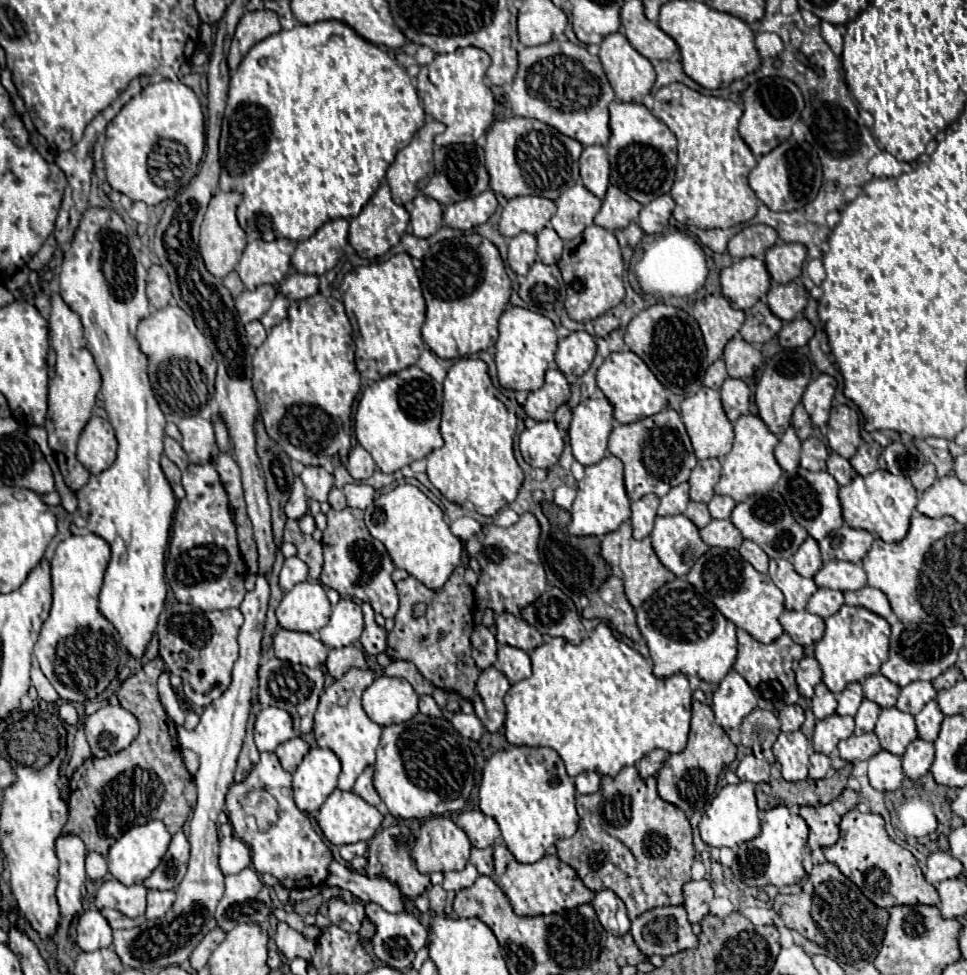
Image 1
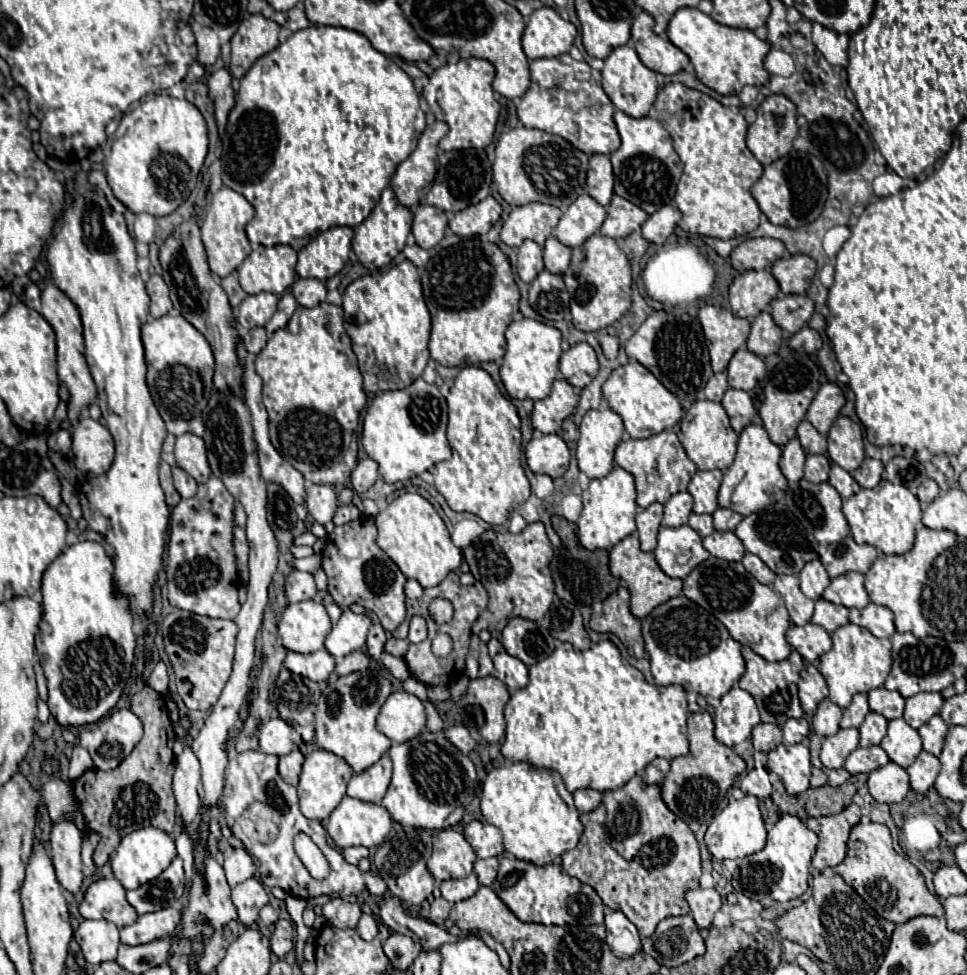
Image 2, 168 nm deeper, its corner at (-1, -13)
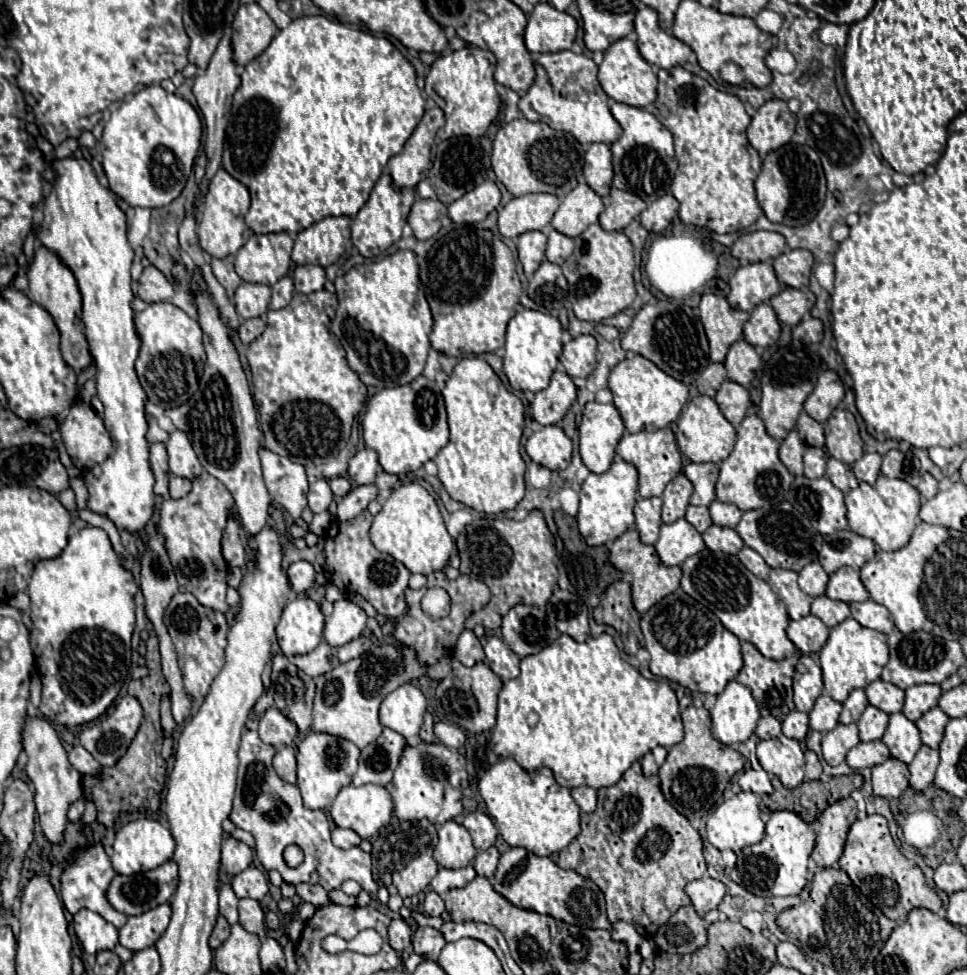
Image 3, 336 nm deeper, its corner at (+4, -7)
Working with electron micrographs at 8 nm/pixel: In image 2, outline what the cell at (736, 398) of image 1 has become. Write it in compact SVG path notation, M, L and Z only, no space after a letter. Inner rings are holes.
M730 388L726 390L724 398L722 398L722 406L724 410L728 412L730 416L730 424L732 428L740 434L744 426L750 424L752 416L756 414L756 408L752 404L752 398L748 396L748 392L744 390L736 390L736 388Z

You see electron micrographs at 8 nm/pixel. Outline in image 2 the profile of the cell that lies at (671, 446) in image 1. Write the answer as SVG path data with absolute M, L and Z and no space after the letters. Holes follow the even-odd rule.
M664 430L646 440L624 440L618 444L614 460L618 466L622 466L626 472L630 472L634 476L636 492L638 492L636 502L642 508L650 506L652 502L666 504L672 494L686 490L690 478L696 472L694 462L686 456L674 430Z

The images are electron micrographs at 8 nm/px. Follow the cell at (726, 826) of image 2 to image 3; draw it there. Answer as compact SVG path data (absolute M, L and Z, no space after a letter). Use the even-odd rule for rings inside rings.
M739 792L733 798L725 800L707 820L707 840L717 850L733 850L739 862L744 860L743 848L757 844L763 836L765 836L765 826L763 826L761 816L759 816L759 800L753 792Z

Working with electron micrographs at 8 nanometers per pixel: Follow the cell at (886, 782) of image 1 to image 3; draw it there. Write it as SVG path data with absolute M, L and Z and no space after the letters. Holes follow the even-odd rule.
M889 758L883 764L877 764L871 768L871 782L875 796L881 798L897 798L905 792L909 786L909 770L907 764L901 760Z

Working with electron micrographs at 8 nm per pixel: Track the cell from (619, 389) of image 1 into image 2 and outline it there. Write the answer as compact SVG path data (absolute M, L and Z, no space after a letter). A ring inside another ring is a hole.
M636 360L612 370L602 392L610 402L610 408L618 412L624 420L624 428L630 438L650 438L666 428L672 428L684 416L678 398L670 390L666 390L666 386L662 386L662 382L658 382L658 378L654 378L654 374L650 374L650 370L646 370Z

